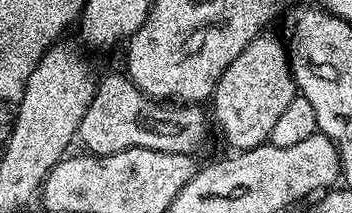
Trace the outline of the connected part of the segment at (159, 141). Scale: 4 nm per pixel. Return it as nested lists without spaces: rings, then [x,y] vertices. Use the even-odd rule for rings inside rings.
[[[128,75],[109,76],[98,83],[95,94],[91,98],[91,106],[87,106],[87,114],[83,114],[83,122],[79,133],[80,143],[85,143],[84,151],[95,156],[113,156],[116,152],[131,150],[132,148],[150,148],[151,150],[163,150],[164,152],[188,152],[194,151],[196,144],[201,144],[211,132],[211,120],[200,103],[187,104],[184,102],[157,102],[154,108],[145,108],[141,112],[141,100],[143,93],[133,85]]]

